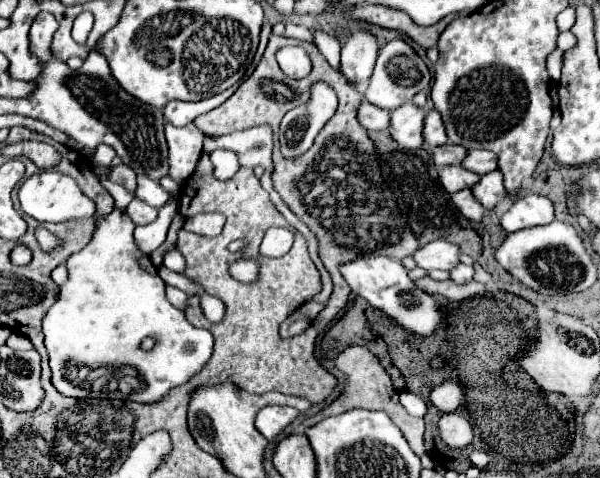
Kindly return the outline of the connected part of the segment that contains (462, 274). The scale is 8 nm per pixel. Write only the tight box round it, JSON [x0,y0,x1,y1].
[451,263,474,285]

